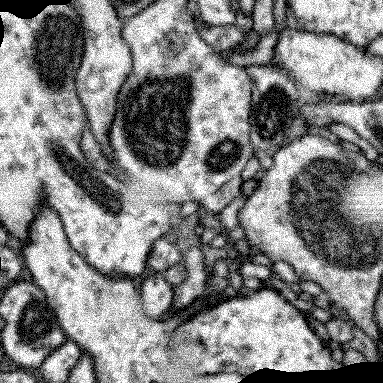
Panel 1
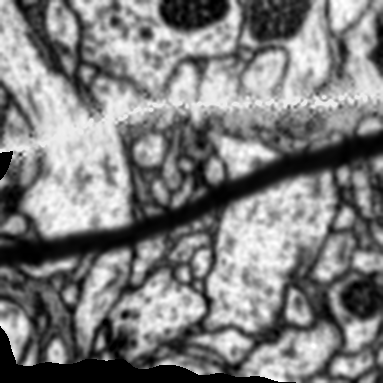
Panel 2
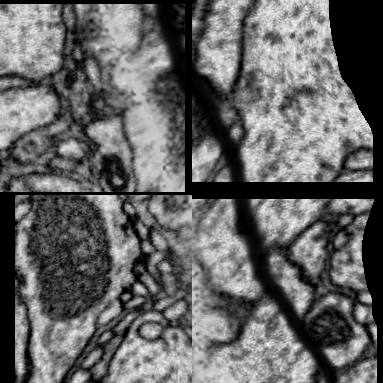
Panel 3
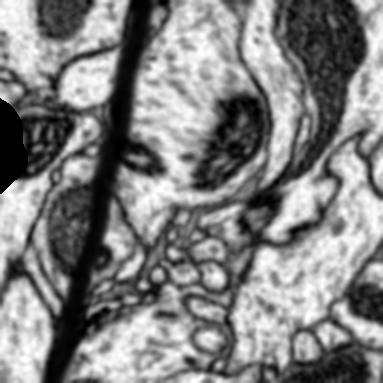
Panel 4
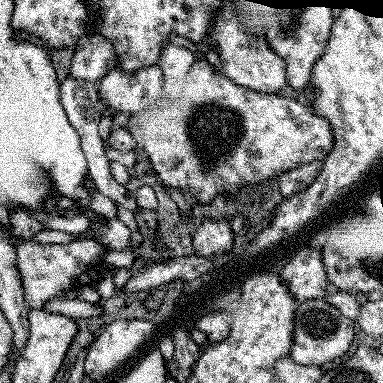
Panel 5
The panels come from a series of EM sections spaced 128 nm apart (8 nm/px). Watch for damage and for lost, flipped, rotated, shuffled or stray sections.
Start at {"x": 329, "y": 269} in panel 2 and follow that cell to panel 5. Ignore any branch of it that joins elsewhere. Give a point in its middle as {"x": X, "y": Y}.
{"x": 304, "y": 274}

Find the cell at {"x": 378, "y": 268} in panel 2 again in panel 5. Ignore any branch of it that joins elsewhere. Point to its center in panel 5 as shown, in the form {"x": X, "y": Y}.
{"x": 345, "y": 303}

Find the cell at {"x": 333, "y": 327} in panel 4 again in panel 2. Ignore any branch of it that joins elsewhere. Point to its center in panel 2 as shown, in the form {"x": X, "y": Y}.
{"x": 347, "y": 367}

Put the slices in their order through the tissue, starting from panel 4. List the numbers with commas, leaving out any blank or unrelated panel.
4, 1, 3, 5, 2

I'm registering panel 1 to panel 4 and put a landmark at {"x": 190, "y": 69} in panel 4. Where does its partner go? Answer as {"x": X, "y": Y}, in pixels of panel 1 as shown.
{"x": 176, "y": 73}

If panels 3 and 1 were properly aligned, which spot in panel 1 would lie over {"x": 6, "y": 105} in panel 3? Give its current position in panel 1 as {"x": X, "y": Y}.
{"x": 347, "y": 56}

